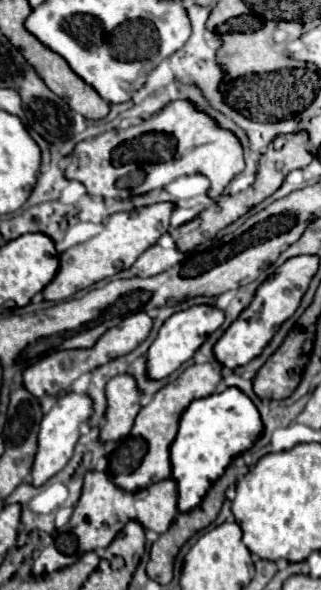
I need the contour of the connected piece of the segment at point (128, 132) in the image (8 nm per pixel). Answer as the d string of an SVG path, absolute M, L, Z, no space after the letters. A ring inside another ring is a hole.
M184 100L168 104L152 120L144 120L138 126L110 130L76 144L70 158L64 176L82 182L86 192L98 198L130 198L136 192L164 188L182 176L194 174L206 176L210 182L208 196L218 198L226 184L244 170L242 148L234 134L220 130L206 114ZM78 154L86 154L88 162L80 166Z

